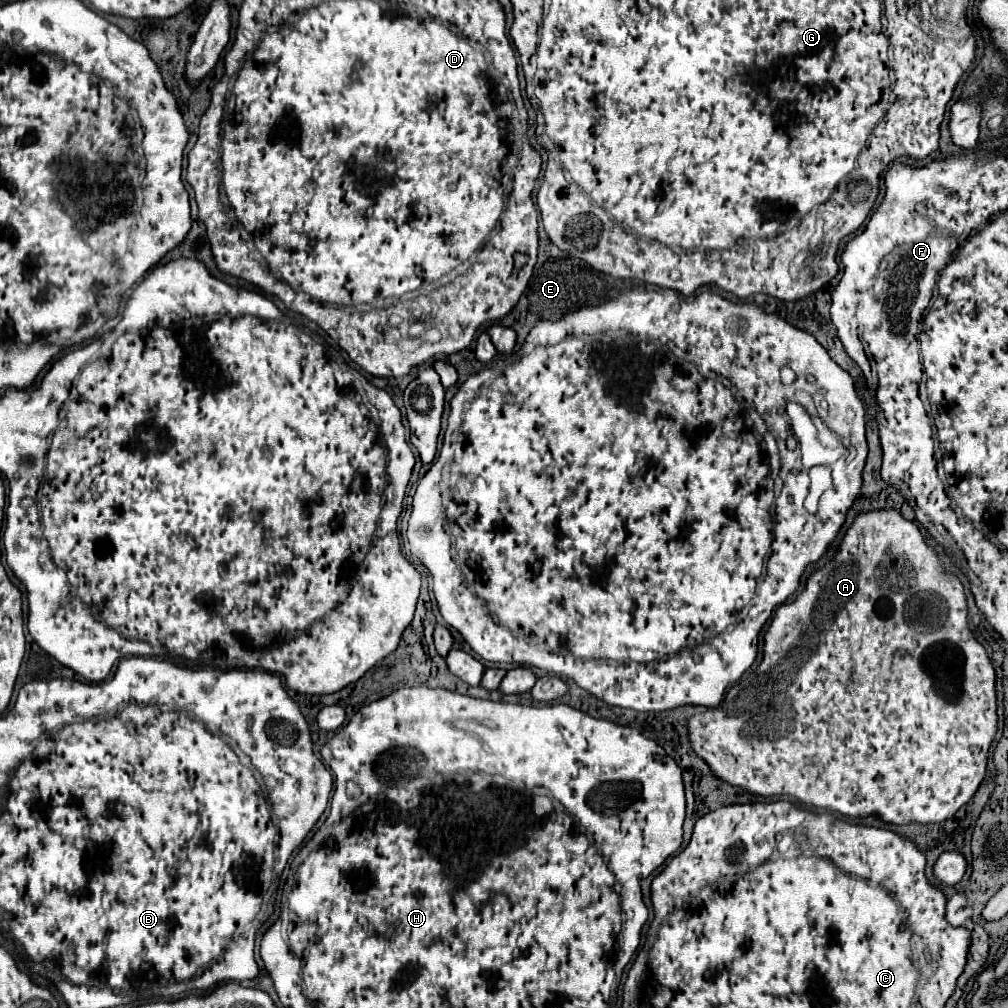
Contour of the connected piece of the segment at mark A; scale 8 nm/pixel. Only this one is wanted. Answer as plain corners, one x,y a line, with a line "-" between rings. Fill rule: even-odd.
874,510
874,512
866,512
866,514
860,514
854,524
848,528
838,552
836,552
836,558
832,562
828,562
826,566
822,566
820,570
816,570
808,580
806,580
806,588
804,592
792,602
792,604
783,604
776,610
776,616
764,636
764,658
760,662
760,666
748,674
744,680
740,680
738,684
734,684
720,706
716,708
708,708
704,714
696,714
690,718
688,722
688,730
690,730
690,742
692,742
692,750
704,758
708,762
708,766
712,768
712,772
716,776
720,776
722,780
726,780
728,784
732,786
740,786
752,794
760,794
760,796
790,796
802,804
808,804
808,806
818,806
818,808
828,808
828,810
834,810
834,812
840,812
844,816
850,816
850,818
864,818
864,816
878,816
882,818
884,822
890,822
890,824
910,824
910,822
918,822
918,824
928,824
928,822
944,822
948,818
952,818
960,806
964,806
966,802
970,802
970,798
976,794
978,786
982,784
984,780
984,774
986,774
986,756
988,756
988,748
990,748
990,742
994,740
994,734
996,734
998,728
998,716
997,716
997,698
996,698
996,674
994,674
994,666
990,664
990,658
986,654
986,650
982,648
982,644
978,644
968,628
968,620
966,620
966,614
968,614
968,608
966,608
966,596
964,596
964,588
962,588
962,582
956,578
956,576
950,576
950,574
944,574
942,566
940,566
940,560
938,556
934,554
934,550
924,542
918,526
914,522
906,522
898,510

